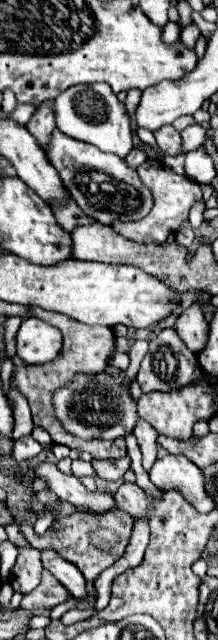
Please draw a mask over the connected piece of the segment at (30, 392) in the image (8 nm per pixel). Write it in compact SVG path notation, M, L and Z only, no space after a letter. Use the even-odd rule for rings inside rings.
M30 308L28 316L36 316L36 318L60 328L62 334L64 334L64 352L60 352L60 356L56 360L52 360L52 364L26 366L26 368L16 370L16 388L28 398L34 426L42 426L52 436L54 444L64 444L70 450L76 448L76 450L90 452L92 458L122 458L122 456L126 456L124 438L118 438L118 440L112 440L112 442L110 440L88 440L88 442L80 440L80 438L64 432L64 428L54 420L54 410L52 410L52 392L56 388L60 388L62 384L68 384L70 378L76 372L98 374L98 372L106 370L106 360L112 356L112 350L114 350L114 332L112 332L112 328L86 326L86 324L80 324L78 320L72 320L72 318L64 316L64 314L48 312L48 310L42 310L42 308Z

